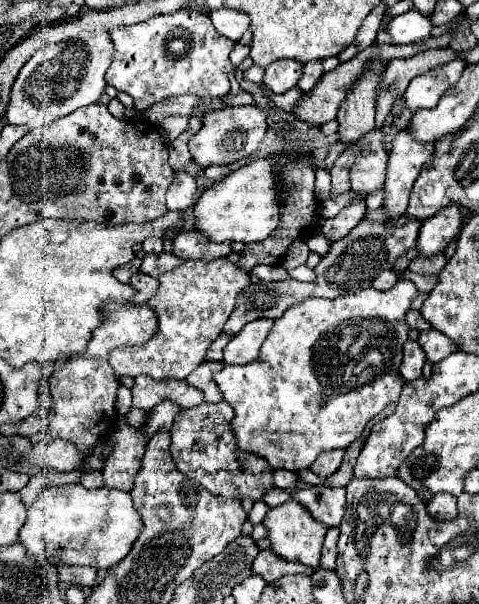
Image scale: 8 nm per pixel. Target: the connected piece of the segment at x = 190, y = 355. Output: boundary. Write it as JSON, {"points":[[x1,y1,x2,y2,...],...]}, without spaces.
{"points":[[190,260,174,270,162,274,160,286,154,298,148,302,158,314,158,332,144,346,116,348,110,352,110,364,118,378,122,376,152,376,162,378,186,378,200,362,206,360,206,350,220,336,222,326,230,318,236,296,250,286,250,274,228,262,218,260]]}

